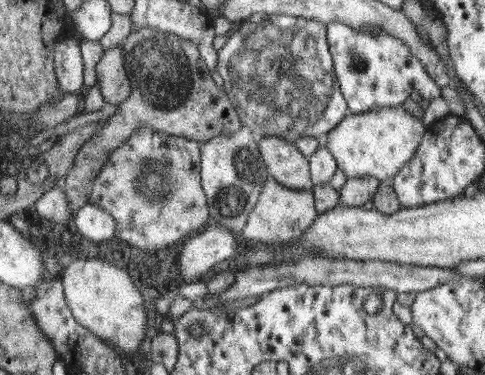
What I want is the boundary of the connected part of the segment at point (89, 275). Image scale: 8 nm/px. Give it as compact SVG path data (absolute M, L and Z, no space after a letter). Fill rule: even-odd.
M86 257L73 261L62 273L63 291L74 318L99 339L118 346L130 357L139 354L147 334L147 312L143 308L143 296L125 268L121 270L113 264L107 264L107 258Z

